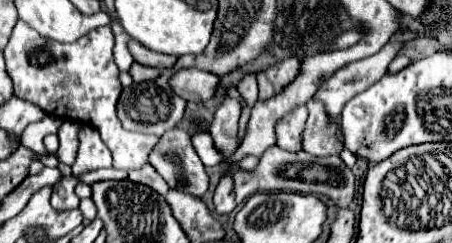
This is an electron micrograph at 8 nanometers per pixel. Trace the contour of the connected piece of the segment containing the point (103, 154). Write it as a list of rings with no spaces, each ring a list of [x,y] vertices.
[[[83,136],[79,144],[79,154],[73,164],[73,174],[83,174],[85,170],[109,168],[111,166],[111,152],[101,142],[99,136]]]

